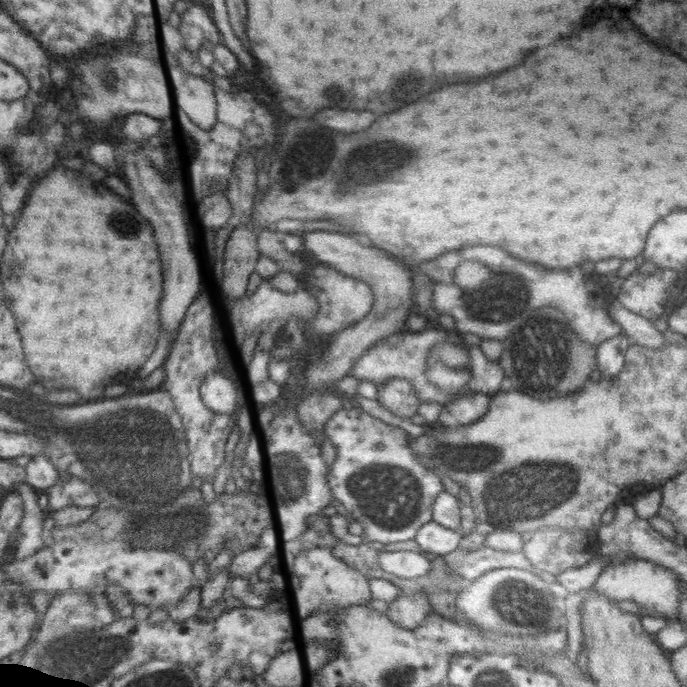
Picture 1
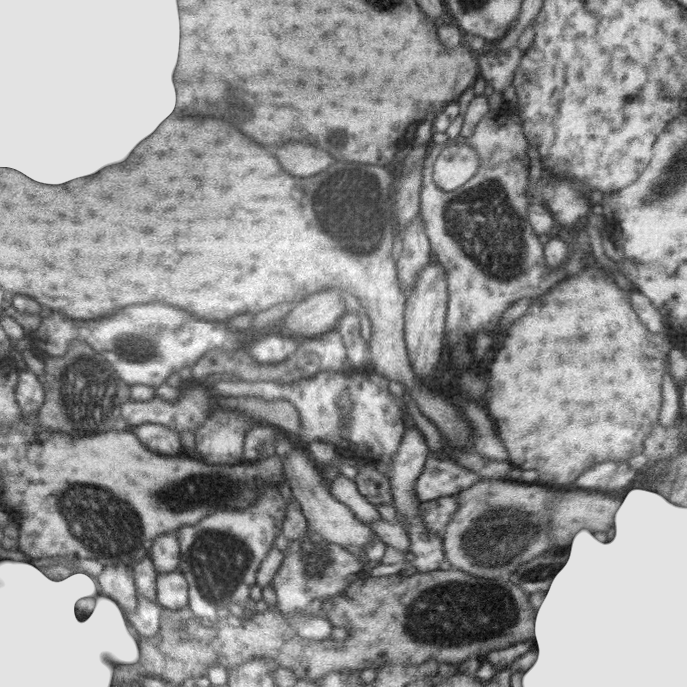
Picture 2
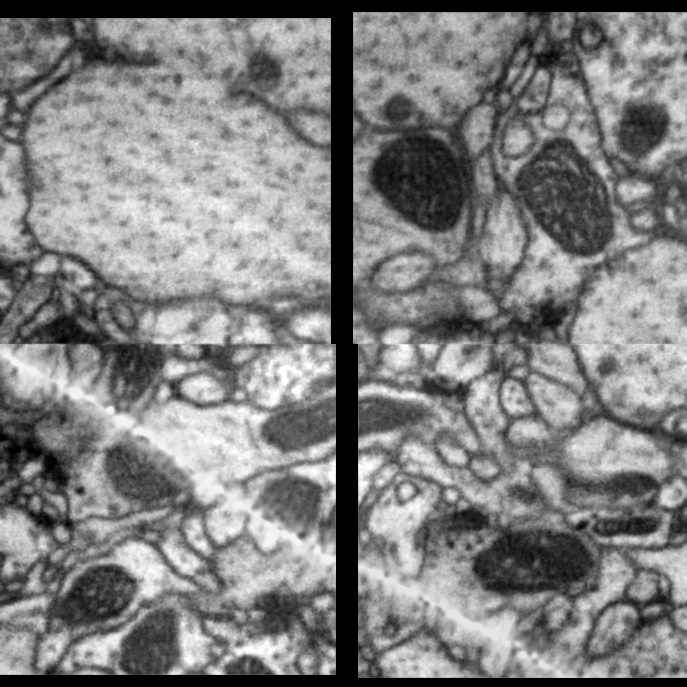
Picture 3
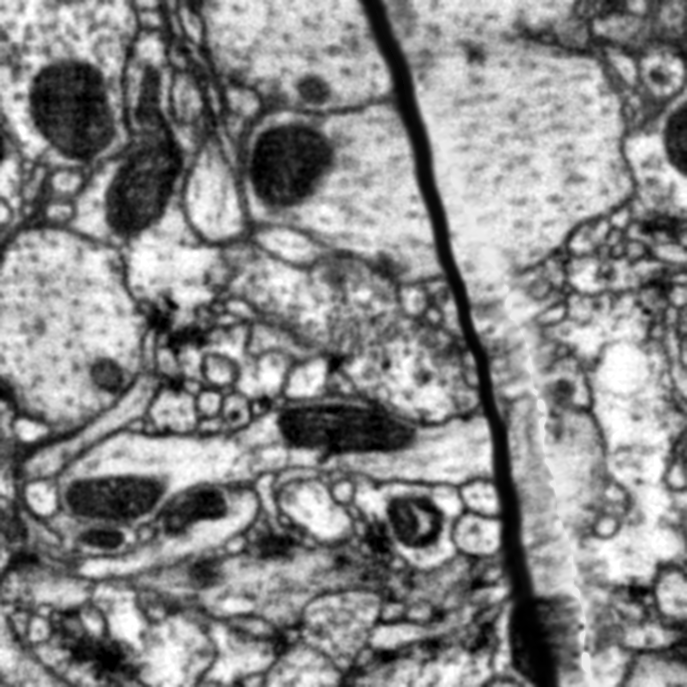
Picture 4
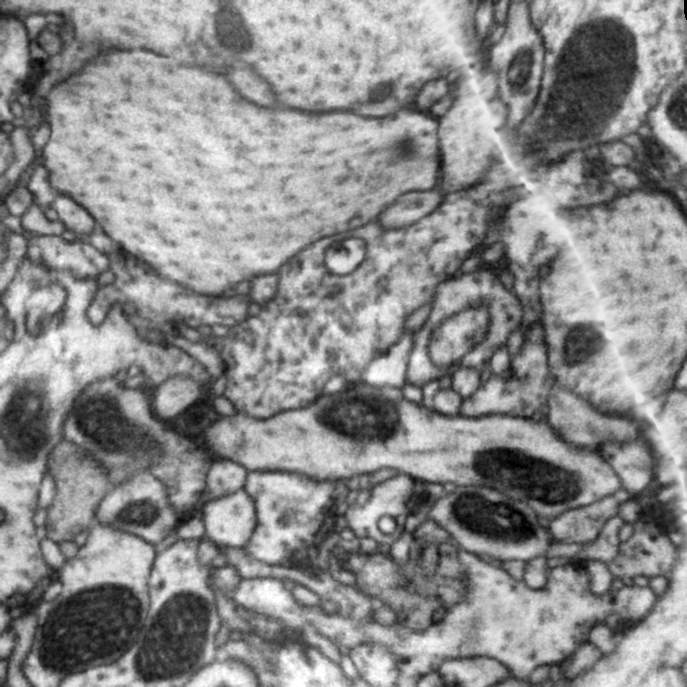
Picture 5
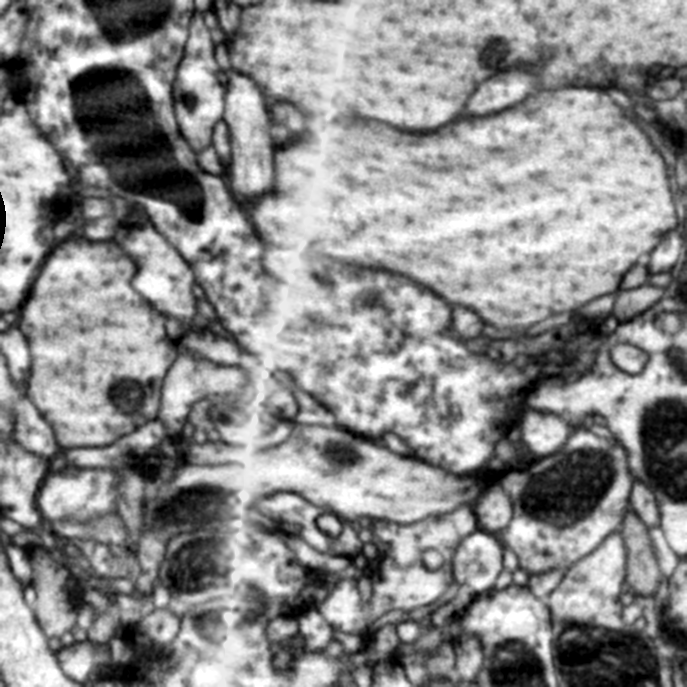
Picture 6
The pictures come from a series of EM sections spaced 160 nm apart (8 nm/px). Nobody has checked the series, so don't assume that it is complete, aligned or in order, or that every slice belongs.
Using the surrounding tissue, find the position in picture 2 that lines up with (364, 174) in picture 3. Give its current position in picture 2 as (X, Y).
(311, 198)

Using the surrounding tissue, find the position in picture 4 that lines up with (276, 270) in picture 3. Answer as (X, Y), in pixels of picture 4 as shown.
(426, 250)

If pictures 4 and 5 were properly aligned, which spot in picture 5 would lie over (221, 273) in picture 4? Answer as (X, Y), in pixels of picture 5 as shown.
(457, 233)

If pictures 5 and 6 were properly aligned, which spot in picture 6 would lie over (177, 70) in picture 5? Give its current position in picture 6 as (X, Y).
(548, 102)

